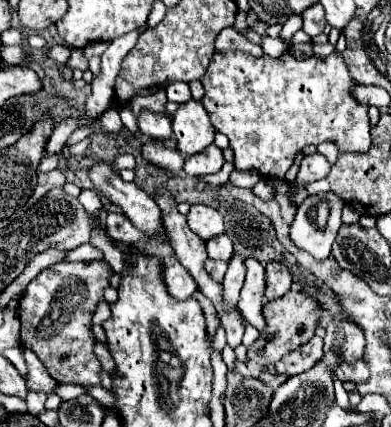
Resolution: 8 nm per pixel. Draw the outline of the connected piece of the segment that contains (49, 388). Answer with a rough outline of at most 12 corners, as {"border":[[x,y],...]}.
{"border":[[24,349],[28,363],[28,389],[54,395],[60,383]]}

